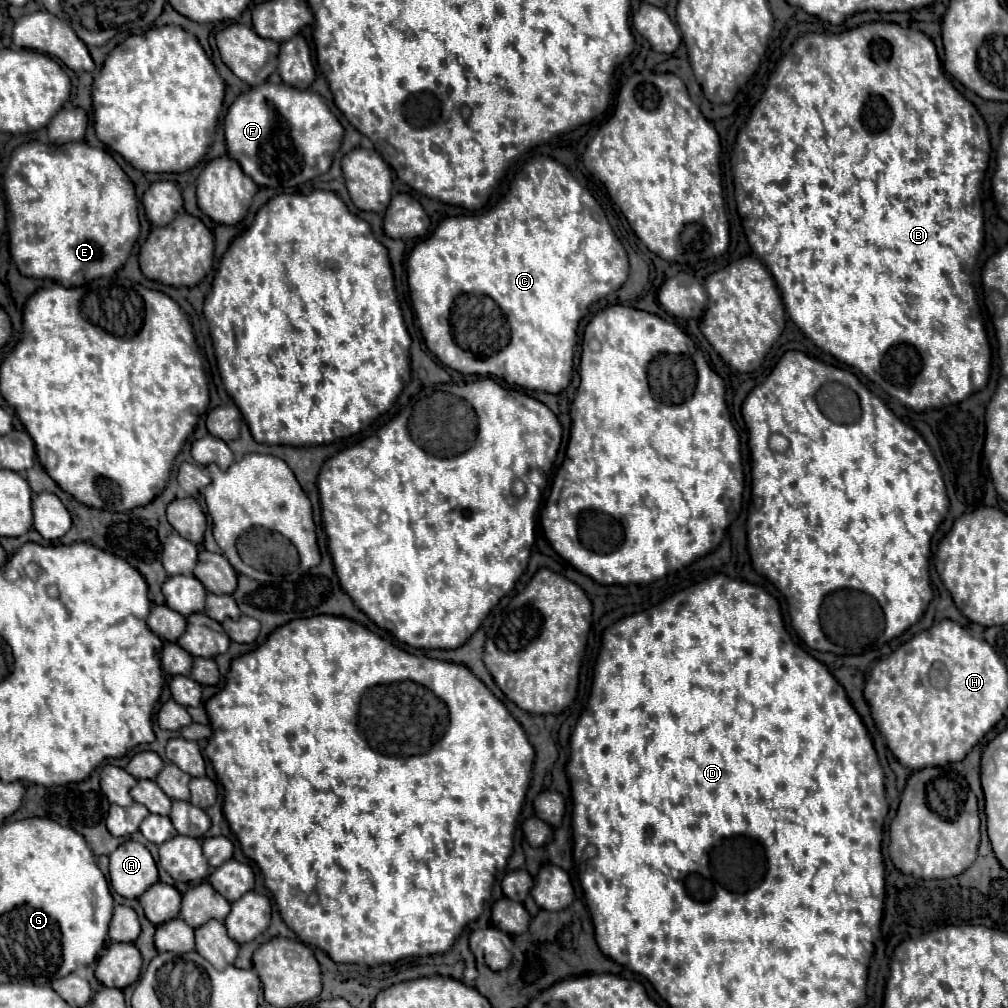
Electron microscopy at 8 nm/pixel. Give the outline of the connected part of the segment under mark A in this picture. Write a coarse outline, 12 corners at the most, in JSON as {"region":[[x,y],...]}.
{"region":[[124,842],[110,854],[110,882],[138,898],[158,882],[144,844]]}

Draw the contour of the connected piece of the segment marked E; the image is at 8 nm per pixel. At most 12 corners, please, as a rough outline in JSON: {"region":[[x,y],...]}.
{"region":[[28,142],[4,172],[12,262],[112,276],[140,234],[108,152]]}

